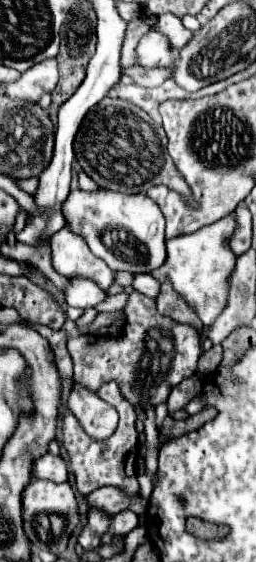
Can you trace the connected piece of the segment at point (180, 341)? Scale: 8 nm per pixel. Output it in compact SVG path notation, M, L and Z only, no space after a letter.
M137 291L131 293L129 297L129 303L125 307L125 319L127 321L125 321L123 333L119 333L119 339L117 337L105 339L101 335L79 335L69 339L67 349L73 357L73 371L75 371L73 381L91 391L97 391L101 383L115 381L121 389L121 395L133 405L133 409L137 413L145 413L147 409L153 409L165 403L171 389L195 373L197 361L201 355L201 337L193 327L189 329L189 325L177 323L167 316L160 315L155 307L155 299L141 295Z

